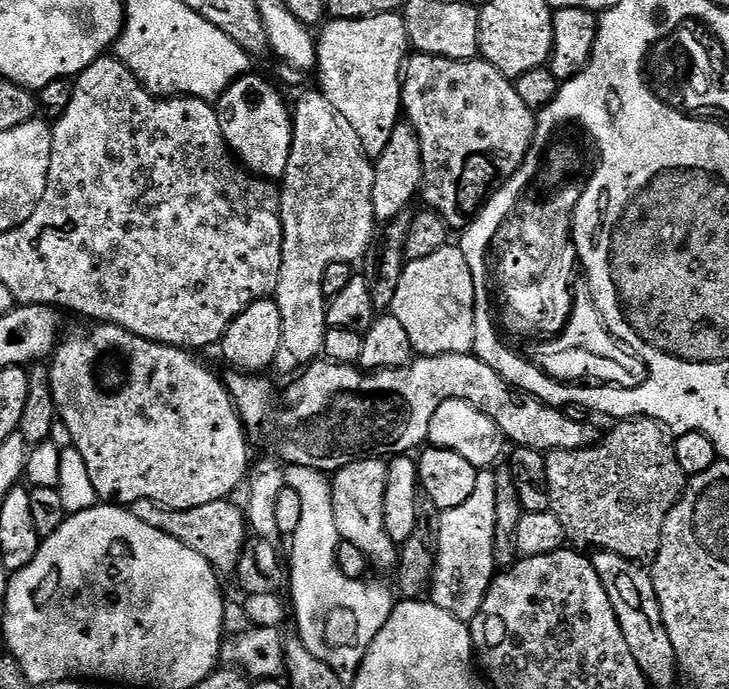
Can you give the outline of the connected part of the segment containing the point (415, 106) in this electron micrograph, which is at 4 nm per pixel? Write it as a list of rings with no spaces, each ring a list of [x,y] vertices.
[[[423,54],[409,55],[402,73],[402,112],[407,123],[414,126],[422,146],[424,177],[420,183],[420,196],[452,230],[467,229],[481,208],[499,193],[496,191],[525,167],[538,136],[533,109],[518,98],[515,83],[483,58],[451,60]]]

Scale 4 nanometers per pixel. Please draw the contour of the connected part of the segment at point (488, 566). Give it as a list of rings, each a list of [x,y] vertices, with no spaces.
[[[480,470],[476,473],[474,494],[462,502],[462,506],[454,506],[440,513],[440,526],[437,531],[436,565],[430,581],[431,603],[438,605],[446,614],[454,614],[454,618],[470,622],[482,610],[482,602],[490,590],[493,580],[498,575],[494,558],[494,530],[496,529],[496,474],[492,470]]]

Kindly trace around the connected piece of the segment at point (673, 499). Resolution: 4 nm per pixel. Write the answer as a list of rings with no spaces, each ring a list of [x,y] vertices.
[[[629,418],[619,421],[612,433],[590,448],[558,450],[544,457],[548,493],[552,507],[550,511],[562,522],[562,530],[584,550],[599,550],[635,560],[651,562],[656,559],[662,538],[662,526],[673,506],[680,501],[686,487],[682,466],[678,466],[678,454],[673,437],[664,425],[647,418]]]

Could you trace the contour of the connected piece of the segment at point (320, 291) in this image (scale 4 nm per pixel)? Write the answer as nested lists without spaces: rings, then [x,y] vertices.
[[[313,90],[302,93],[296,104],[294,100],[290,162],[286,162],[286,174],[279,185],[282,270],[274,299],[282,314],[282,346],[278,346],[276,355],[277,369],[295,373],[321,359],[324,339],[329,329],[326,295],[324,296],[326,277],[335,263],[352,266],[363,261],[378,232],[378,221],[374,214],[375,173],[376,165],[365,154],[358,134],[354,134],[354,126],[350,126],[350,122],[346,122],[346,118],[342,118],[342,114],[334,110],[330,98],[326,98],[319,90]]]

